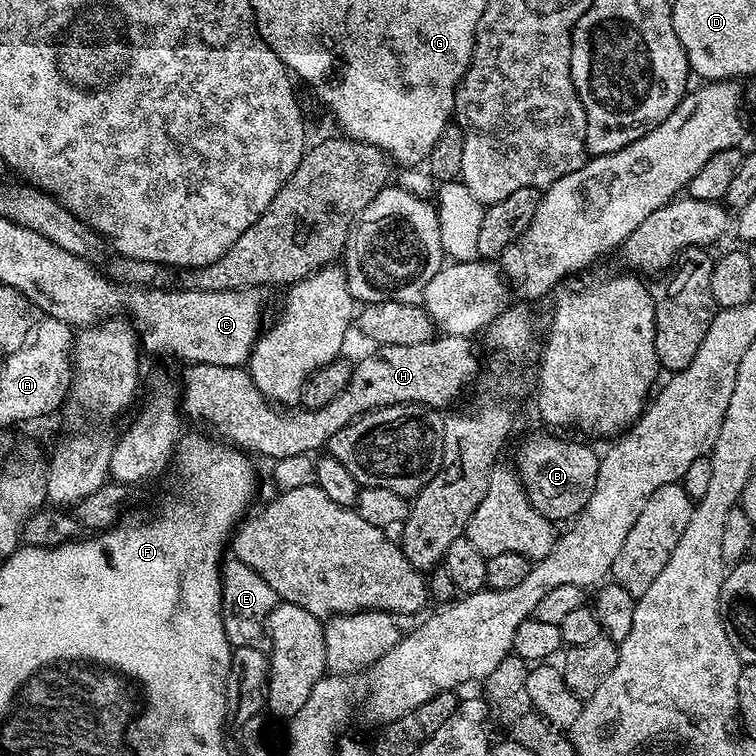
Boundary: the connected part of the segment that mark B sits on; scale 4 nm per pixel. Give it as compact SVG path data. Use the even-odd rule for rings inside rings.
M532 436L524 444L518 475L538 514L553 522L571 521L583 512L598 482L600 456L588 444L570 444L556 436Z

